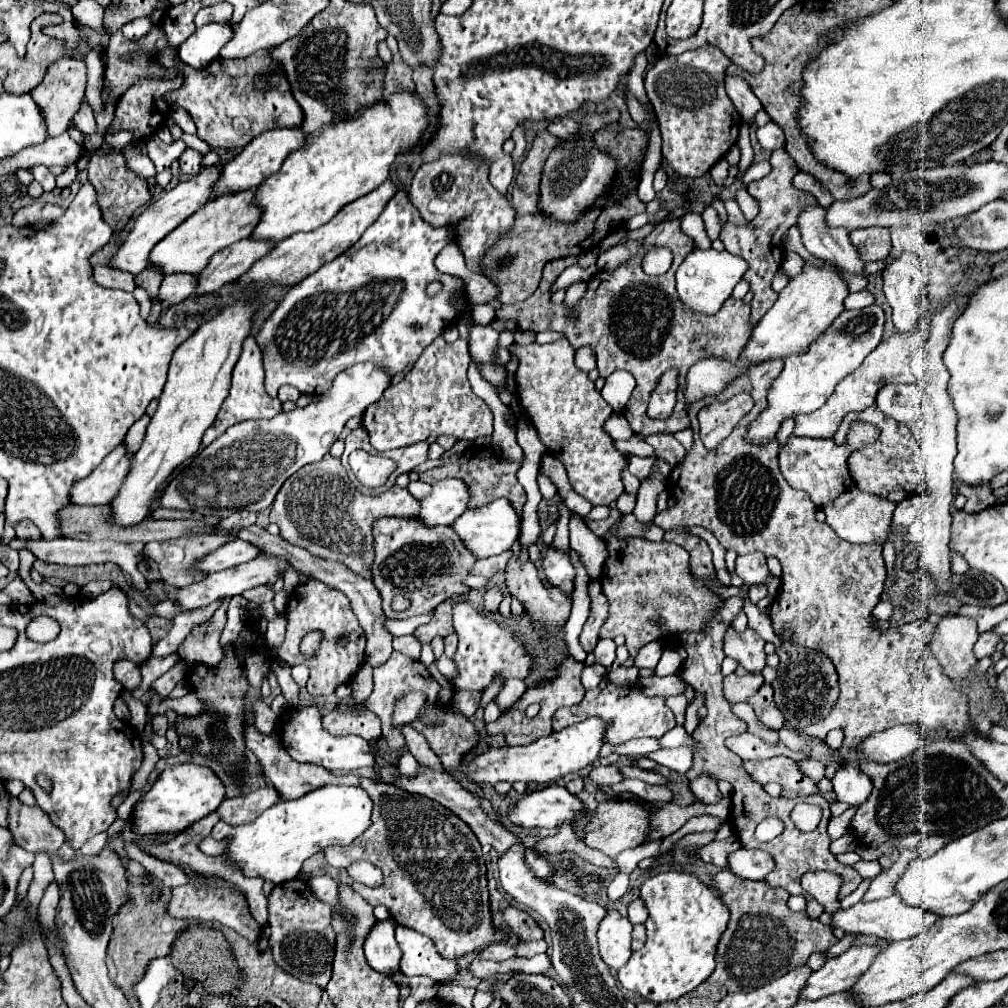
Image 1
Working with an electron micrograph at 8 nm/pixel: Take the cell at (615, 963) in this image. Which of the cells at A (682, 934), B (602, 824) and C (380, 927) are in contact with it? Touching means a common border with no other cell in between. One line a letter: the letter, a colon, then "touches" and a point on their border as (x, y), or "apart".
A: touches (625, 963)
B: apart
C: apart

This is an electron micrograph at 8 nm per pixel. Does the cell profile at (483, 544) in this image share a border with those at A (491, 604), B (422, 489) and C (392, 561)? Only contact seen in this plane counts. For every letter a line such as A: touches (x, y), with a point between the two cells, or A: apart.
A: apart
B: apart
C: touches (464, 542)

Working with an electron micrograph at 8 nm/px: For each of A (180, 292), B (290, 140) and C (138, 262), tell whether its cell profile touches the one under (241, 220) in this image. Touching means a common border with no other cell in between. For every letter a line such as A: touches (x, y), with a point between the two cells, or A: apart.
A: touches (182, 272)
B: touches (235, 191)
C: touches (177, 226)

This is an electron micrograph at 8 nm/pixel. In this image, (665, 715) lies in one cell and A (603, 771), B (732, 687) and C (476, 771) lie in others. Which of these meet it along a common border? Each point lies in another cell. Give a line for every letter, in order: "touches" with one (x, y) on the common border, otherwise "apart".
A: apart
B: apart
C: touches (585, 719)

